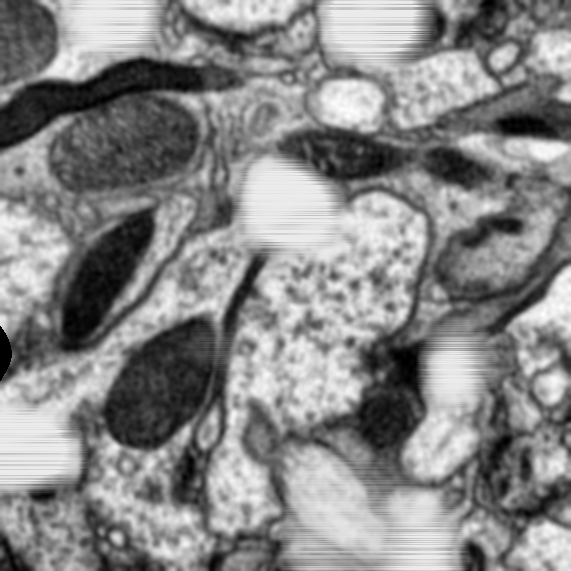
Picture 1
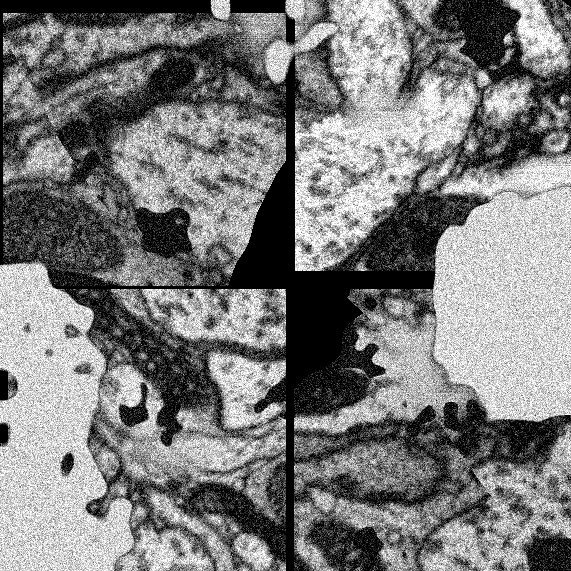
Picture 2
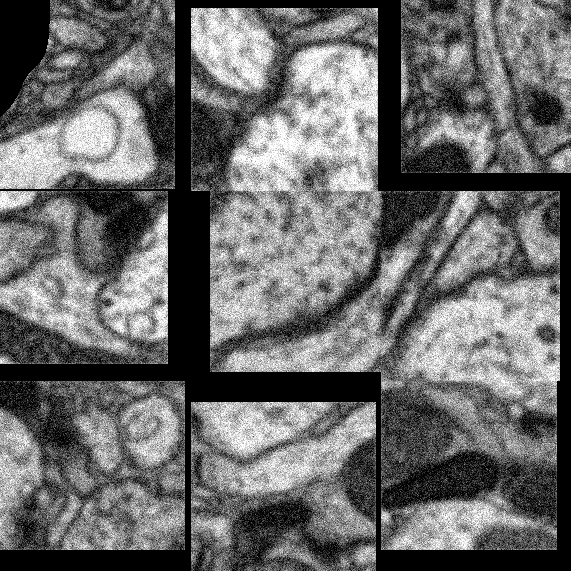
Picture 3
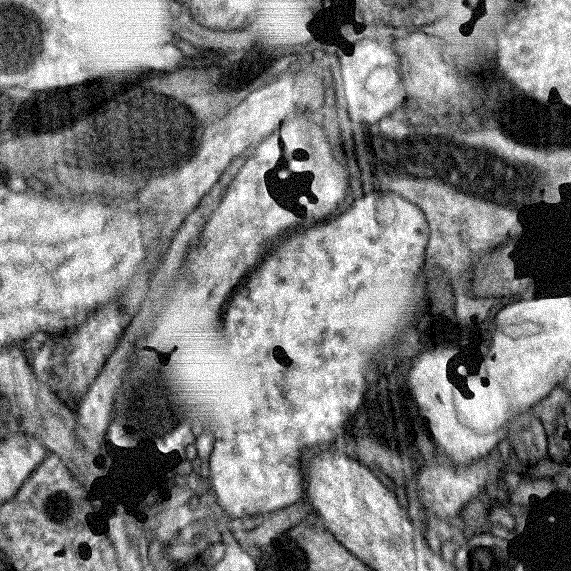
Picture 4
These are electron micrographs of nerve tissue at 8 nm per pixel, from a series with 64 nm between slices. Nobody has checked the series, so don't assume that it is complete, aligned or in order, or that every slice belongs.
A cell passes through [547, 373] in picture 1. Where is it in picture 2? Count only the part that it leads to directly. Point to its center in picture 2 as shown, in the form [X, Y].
[409, 310]

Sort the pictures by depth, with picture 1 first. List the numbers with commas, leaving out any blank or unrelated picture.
1, 2, 4, 3

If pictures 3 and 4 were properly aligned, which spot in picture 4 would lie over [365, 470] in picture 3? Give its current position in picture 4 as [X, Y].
[181, 135]

